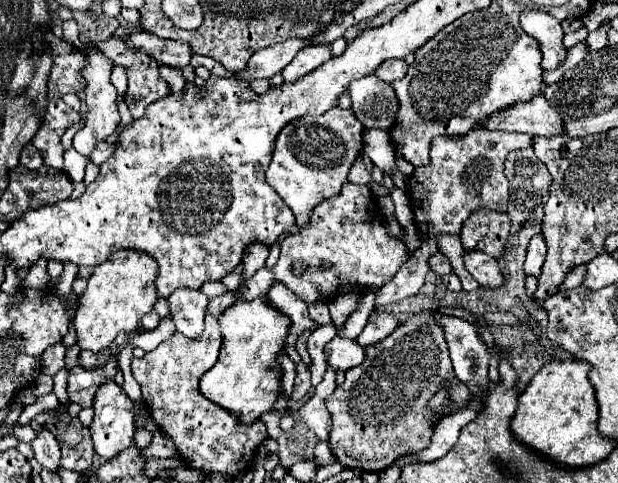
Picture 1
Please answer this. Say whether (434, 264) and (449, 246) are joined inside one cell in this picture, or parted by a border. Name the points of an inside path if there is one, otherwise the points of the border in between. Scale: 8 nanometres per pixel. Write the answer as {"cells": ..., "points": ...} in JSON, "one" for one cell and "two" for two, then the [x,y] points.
{"cells":"two","points":[[438,252],[441,253],[441,255],[447,257],[449,263],[451,263],[453,274]]}

